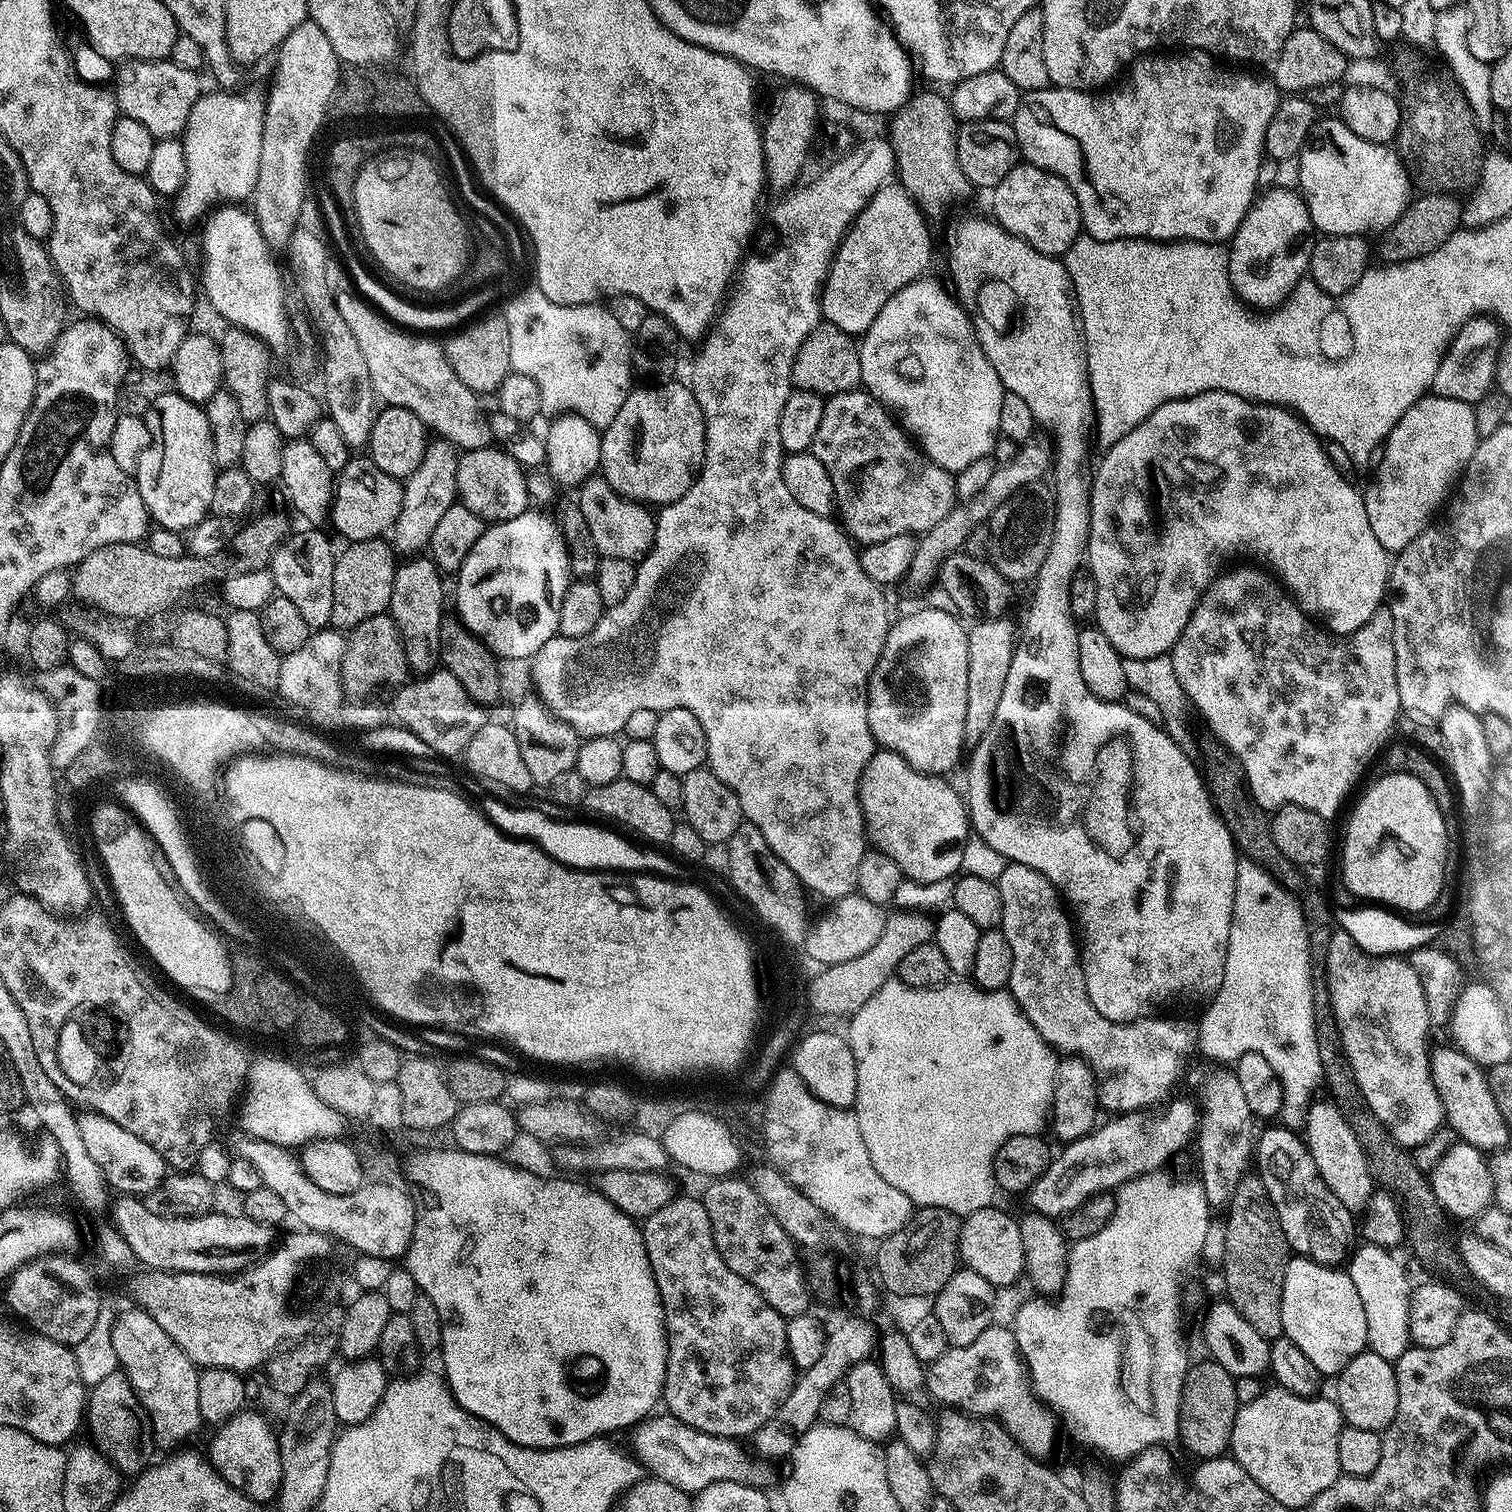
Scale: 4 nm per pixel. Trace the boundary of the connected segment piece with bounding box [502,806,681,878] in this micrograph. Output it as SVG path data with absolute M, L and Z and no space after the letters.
M512 806L512 814L516 814L516 826L505 828L504 835L513 839L526 839L543 849L548 856L562 862L569 868L584 871L615 871L622 874L650 873L665 878L679 877L681 865L669 855L662 855L652 848L638 848L624 837L606 829L609 827L592 826L580 822L560 822L551 818L540 810Z

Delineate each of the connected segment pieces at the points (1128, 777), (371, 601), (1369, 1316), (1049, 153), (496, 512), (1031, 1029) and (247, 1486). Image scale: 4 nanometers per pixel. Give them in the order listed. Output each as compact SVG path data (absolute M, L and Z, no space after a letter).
M966 220L957 226L956 233L952 236L952 245L948 248L948 268L952 271L951 287L972 320L972 328L976 332L978 342L990 366L994 366L998 378L1003 382L1005 392L1013 392L1018 394L1018 398L1026 398L1037 425L1052 435L1050 444L1054 449L1054 459L1051 462L1050 480L1052 478L1051 483L1056 493L1056 513L1050 550L1046 550L1046 559L1042 561L1042 566L1038 566L1038 574L1031 585L1032 601L1029 602L1028 613L1024 616L1024 636L1022 632L1012 649L1010 675L1006 677L1006 686L1002 689L998 714L994 714L990 730L986 730L986 734L971 749L972 757L968 760L966 807L971 831L983 841L985 849L1004 857L1005 861L1038 870L1049 882L1056 885L1057 892L1074 913L1079 935L1085 936L1079 949L1080 965L1084 968L1086 990L1090 994L1094 1010L1098 1010L1102 1018L1110 1018L1119 1024L1129 1024L1132 1020L1155 1017L1159 1013L1156 1011L1166 1007L1167 1004L1203 1005L1218 994L1218 986L1222 986L1222 974L1226 966L1226 946L1229 922L1232 920L1238 849L1236 843L1232 841L1230 830L1220 821L1220 815L1217 814L1212 799L1208 796L1208 789L1204 787L1199 769L1190 764L1189 758L1183 753L1185 751L1168 737L1163 727L1137 715L1122 702L1106 702L1092 696L1090 690L1086 690L1086 682L1082 682L1082 670L1078 670L1078 621L1070 610L1070 582L1074 574L1081 571L1088 555L1092 509L1090 506L1092 486L1089 477L1087 475L1084 477L1084 459L1088 456L1088 444L1090 448L1090 437L1094 432L1092 391L1088 381L1084 333L1080 331L1072 284L1068 281L1068 271L1064 269L1063 263L1057 257L1034 250L1034 246L1030 246L1022 238L1004 231L1001 224L988 220Z
M387 539L353 540L348 549L336 557L334 566L334 602L330 610L331 627L336 630L357 628L366 618L383 616L388 612L397 565L392 564L394 553Z
M1361 1243L1351 1253L1346 1264L1350 1282L1358 1289L1362 1310L1366 1310L1366 1334L1368 1348L1382 1358L1395 1362L1410 1346L1408 1338L1408 1298L1410 1283L1404 1268L1395 1260L1393 1253L1377 1244Z
M1156 50L1151 54L1137 55L1127 69L1128 77L1126 72L1123 79L1112 86L1117 88L1080 92L1077 88L1049 86L1037 92L1023 93L1018 110L1010 121L1020 143L1020 155L1034 167L1062 178L1066 186L1074 190L1074 198L1078 198L1080 207L1083 231L1095 240L1231 241L1232 235L1238 230L1242 218L1258 195L1256 183L1260 180L1260 156L1265 155L1266 126L1270 126L1270 118L1274 118L1274 110L1280 104L1282 93L1271 79L1263 80L1262 77L1251 76L1248 72L1223 68L1216 60L1219 59L1213 53L1203 50Z
M500 446L470 450L457 459L456 495L459 503L474 510L474 514L478 514L485 522L509 520L530 508L525 469Z
M888 980L850 1017L846 1039L853 1050L854 1062L857 1064L857 1094L854 1105L858 1130L862 1130L862 1142L866 1142L866 1150L870 1150L870 1162L874 1162L874 1170L894 1186L894 1190L902 1190L913 1205L921 1209L940 1207L952 1211L959 1218L974 1214L974 1210L993 1207L995 1196L998 1196L996 1179L994 1178L994 1154L998 1154L998 1146L1006 1142L1006 1138L1014 1138L1014 1134L1030 1134L1039 1136L1050 1124L1052 1099L1054 1098L1054 1082L1056 1081L1056 1065L1058 1053L1052 1045L1046 1043L1042 1034L1022 1014L1018 1002L1007 990L989 990L977 988L972 982L949 982L937 988L911 988L901 980Z
M241 1410L231 1416L225 1424L215 1429L216 1437L206 1451L216 1473L234 1490L246 1494L254 1502L267 1505L275 1501L280 1494L282 1482L282 1458L280 1457L280 1442L277 1433L272 1432L268 1420L256 1412Z

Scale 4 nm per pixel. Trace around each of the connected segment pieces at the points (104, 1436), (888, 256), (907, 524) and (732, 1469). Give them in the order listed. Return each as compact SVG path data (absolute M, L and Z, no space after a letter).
M120 1369L91 1385L86 1398L86 1424L87 1427L89 1424L97 1440L97 1447L123 1475L139 1475L151 1463L151 1456L156 1452L152 1419L141 1406L128 1377Z
M896 182L882 185L874 194L874 198L868 200L868 205L856 215L856 221L840 241L836 257L828 267L828 276L824 279L823 288L820 289L820 311L823 319L829 324L838 326L838 330L849 334L867 332L874 318L878 318L882 306L890 302L892 295L902 290L902 286L921 279L927 273L924 271L932 260L932 232L928 227L929 221L907 190Z
M867 390L839 392L825 399L822 422L818 423L818 430L814 431L810 451L818 458L818 462L822 462L826 474L830 476L839 523L857 545L885 542L898 534L928 532L950 514L958 503L953 473L924 455L892 413Z
M667 1414L649 1415L631 1429L631 1455L653 1477L662 1482L670 1482L678 1490L695 1494L714 1482L738 1482L749 1488L760 1488L772 1476L772 1468L767 1459L757 1458L743 1448L739 1439L730 1436L711 1436L697 1428L686 1426L678 1418Z

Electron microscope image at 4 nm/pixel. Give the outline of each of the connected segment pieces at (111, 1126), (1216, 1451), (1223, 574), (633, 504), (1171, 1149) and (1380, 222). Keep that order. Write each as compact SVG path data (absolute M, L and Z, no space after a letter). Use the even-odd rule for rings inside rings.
M84 1110L77 1115L79 1135L83 1139L88 1153L102 1170L109 1189L117 1193L143 1198L154 1191L166 1175L166 1161L150 1142L142 1142L130 1130L118 1126L118 1122L110 1122L101 1112ZM165 1168L165 1169L164 1169Z
M1211 1358L1189 1365L1177 1412L1177 1433L1179 1441L1196 1456L1195 1459L1219 1459L1231 1447L1234 1418L1239 1408L1234 1380L1224 1366Z
M1259 567L1256 568L1236 568L1233 572L1227 572L1227 570L1221 571L1217 575L1216 579L1208 585L1208 588L1201 593L1199 600L1196 602L1196 606L1189 615L1188 621L1186 622L1184 629L1182 630L1180 637L1178 638L1174 647L1171 650L1172 666L1174 668L1174 674L1178 678L1178 682L1182 686L1182 690L1188 696L1189 705L1193 709L1196 708L1200 711L1202 719L1208 723L1208 728L1213 737L1219 740L1221 744L1225 744L1230 750L1230 754L1234 759L1240 763L1242 770L1244 771L1244 782L1248 785L1248 795L1251 796L1255 804L1265 810L1275 810L1282 807L1284 804L1293 804L1294 806L1302 806L1306 810L1310 810L1314 814L1325 818L1331 818L1336 811L1340 808L1340 803L1348 796L1348 791L1356 784L1356 779L1363 774L1368 768L1368 763L1372 759L1381 755L1382 749L1389 743L1392 728L1397 727L1398 721L1402 716L1402 709L1400 707L1400 699L1398 698L1398 678L1396 677L1396 667L1394 666L1394 618L1392 617L1392 609L1388 606L1380 607L1375 614L1370 618L1370 622L1366 622L1358 630L1354 630L1352 635L1345 638L1343 636L1335 635L1327 630L1319 630L1316 632L1317 625L1305 614L1305 612L1296 605L1295 600L1292 599L1291 595L1267 571L1261 570Z
M600 474L589 476L579 485L579 492L578 506L582 510L582 518L586 518L594 546L598 546L601 557L639 562L648 555L652 543L656 541L656 516L648 513L651 511L645 505L618 494L614 486L610 486L610 482L606 482Z
M1176 1100L1173 1104L1166 1105L1164 1112L1156 1112L1153 1116L1150 1113L1148 1110L1137 1110L1113 1115L1105 1124L1103 1121L1082 1138L1065 1143L1061 1147L1064 1149L1053 1155L1050 1166L1044 1171L1042 1178L1038 1178L1038 1182L1034 1182L1034 1186L1028 1189L1027 1207L1031 1211L1041 1212L1044 1216L1059 1218L1094 1194L1112 1192L1127 1180L1163 1169L1163 1164L1193 1139L1198 1128L1198 1108L1193 1101L1191 1104L1188 1100Z
M1339 118L1317 119L1300 151L1298 191L1310 210L1313 229L1325 236L1383 234L1398 222L1410 203L1410 177L1395 147L1366 142Z

